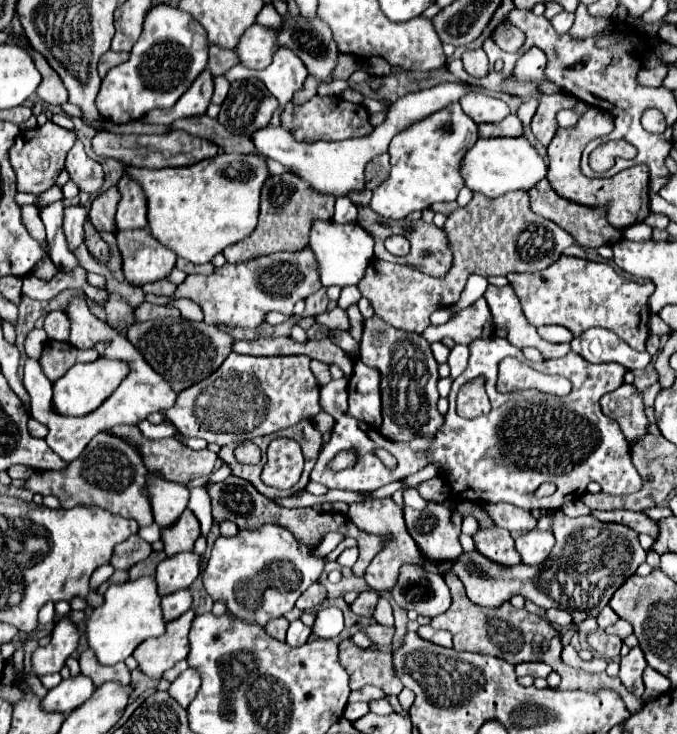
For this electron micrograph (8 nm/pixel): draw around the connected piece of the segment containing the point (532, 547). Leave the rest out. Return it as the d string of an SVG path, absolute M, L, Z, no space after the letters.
M532 529L526 535L520 535L516 539L516 549L522 555L522 563L526 563L526 565L542 563L550 555L552 547L554 547L552 531Z

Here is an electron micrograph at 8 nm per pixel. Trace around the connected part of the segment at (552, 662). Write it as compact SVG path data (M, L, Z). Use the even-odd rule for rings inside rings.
M448 573L444 577L446 585L450 587L452 593L452 605L446 613L438 615L432 619L432 627L434 629L446 629L454 635L454 649L458 651L476 651L476 653L486 653L492 657L500 657L504 661L510 663L522 663L522 661L542 661L548 663L560 677L560 689L584 689L584 691L594 691L598 687L612 687L614 691L618 691L628 707L630 713L638 713L644 705L642 699L634 697L618 677L608 677L606 673L586 673L582 669L574 669L564 665L564 661L560 659L560 639L558 639L558 631L554 627L550 627L548 623L544 625L536 625L532 623L528 617L532 617L532 613L528 613L526 609L518 609L520 613L516 613L512 617L512 637L510 637L510 603L504 603L498 609L478 609L478 605L470 603L470 599L464 593L464 585L458 581L458 577L454 577L454 573Z

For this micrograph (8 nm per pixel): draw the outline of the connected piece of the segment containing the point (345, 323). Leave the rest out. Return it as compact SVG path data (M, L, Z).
M336 307L336 309L332 309L332 311L326 311L326 313L318 315L316 321L322 323L322 325L326 325L330 330L338 329L347 331L350 328L350 319L348 319L346 311L340 309L340 307Z

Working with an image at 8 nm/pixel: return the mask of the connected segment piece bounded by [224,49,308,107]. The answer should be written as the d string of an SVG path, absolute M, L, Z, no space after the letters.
M278 49L278 53L274 53L274 61L266 69L254 71L242 65L236 65L224 76L230 83L251 78L262 81L268 87L268 91L280 101L280 107L282 107L286 105L286 101L292 99L296 91L302 89L308 73L302 61L298 61L298 57L294 57L290 49Z

